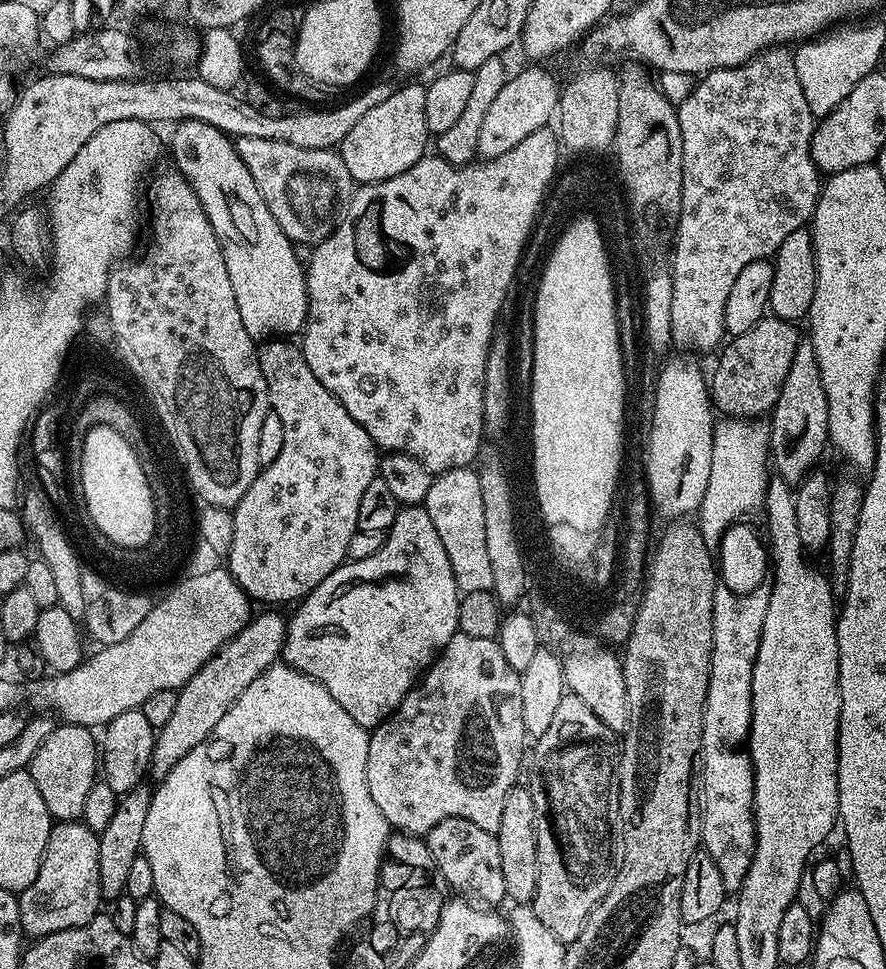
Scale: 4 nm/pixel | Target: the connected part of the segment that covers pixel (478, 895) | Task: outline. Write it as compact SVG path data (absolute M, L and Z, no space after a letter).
M451 816L438 822L438 826L434 826L434 830L426 837L426 843L428 843L428 852L432 855L437 870L441 872L439 875L442 877L443 883L451 891L452 888L456 891L453 893L459 894L463 899L476 906L505 903L508 891L506 890L506 881L502 878L502 861L498 854L498 842L494 832L482 830L482 826L474 826L474 822L466 822L466 818Z

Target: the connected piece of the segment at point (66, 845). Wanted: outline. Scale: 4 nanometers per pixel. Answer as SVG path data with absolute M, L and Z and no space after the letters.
M61 820L53 823L50 830L50 838L46 838L46 850L44 857L40 863L38 870L38 878L34 878L34 882L30 882L30 886L26 886L24 892L19 893L18 899L20 901L20 926L23 935L28 938L39 938L46 934L54 934L58 930L70 930L82 926L86 922L90 922L101 911L100 904L102 905L102 897L100 894L100 879L98 878L98 846L100 845L100 838L97 832L90 830L80 820Z

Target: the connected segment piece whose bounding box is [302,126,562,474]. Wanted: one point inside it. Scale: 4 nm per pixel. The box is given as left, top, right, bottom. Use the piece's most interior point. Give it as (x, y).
(403, 296)

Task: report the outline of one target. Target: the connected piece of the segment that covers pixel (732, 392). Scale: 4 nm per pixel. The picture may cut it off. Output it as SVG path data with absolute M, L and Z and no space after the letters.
M768 314L757 324L750 326L750 330L731 337L723 345L724 353L717 358L716 369L713 370L712 376L710 372L710 399L717 413L724 412L720 414L728 418L760 418L763 412L764 415L771 413L772 407L776 405L778 394L782 390L782 382L788 363L792 360L792 352L798 343L796 328L795 323L779 320L778 317Z

